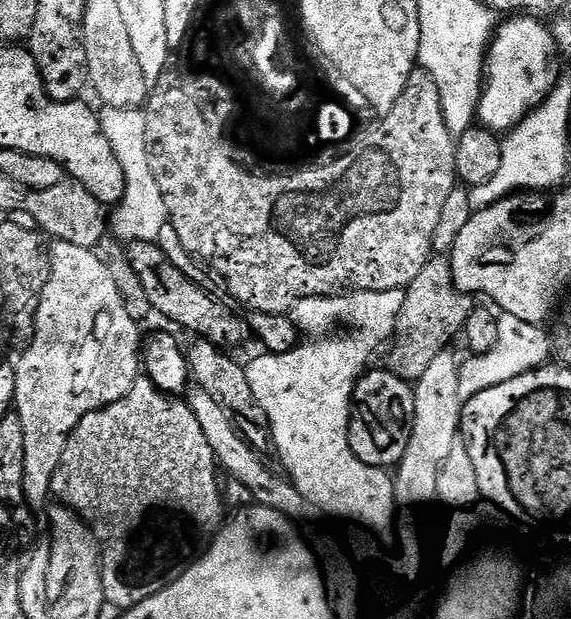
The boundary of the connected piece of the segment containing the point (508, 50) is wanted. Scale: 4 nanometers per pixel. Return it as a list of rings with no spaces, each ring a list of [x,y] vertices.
[[[512,16],[509,22],[501,21],[497,25],[496,32],[492,36],[492,41],[489,45],[488,52],[486,55],[486,61],[484,63],[484,75],[482,77],[482,89],[480,92],[480,100],[478,103],[478,122],[479,125],[483,126],[486,130],[493,132],[506,132],[513,126],[521,121],[525,112],[532,106],[535,105],[549,90],[550,83],[553,81],[552,78],[552,34],[543,26],[541,19],[536,16]]]

